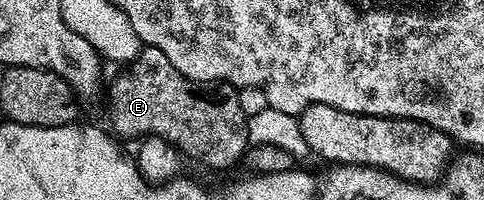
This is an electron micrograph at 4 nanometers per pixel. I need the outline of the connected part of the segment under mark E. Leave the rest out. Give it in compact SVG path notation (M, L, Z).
M147 47L141 48L138 56L133 61L127 62L125 69L128 70L113 79L112 94L108 97L108 113L112 116L113 125L111 128L121 138L160 137L189 162L197 161L208 169L230 168L243 155L244 148L249 148L246 110L240 106L241 94L233 86L227 83L212 83L205 87L201 82L192 81L178 72L174 63L170 63L166 55L162 55L162 51Z

